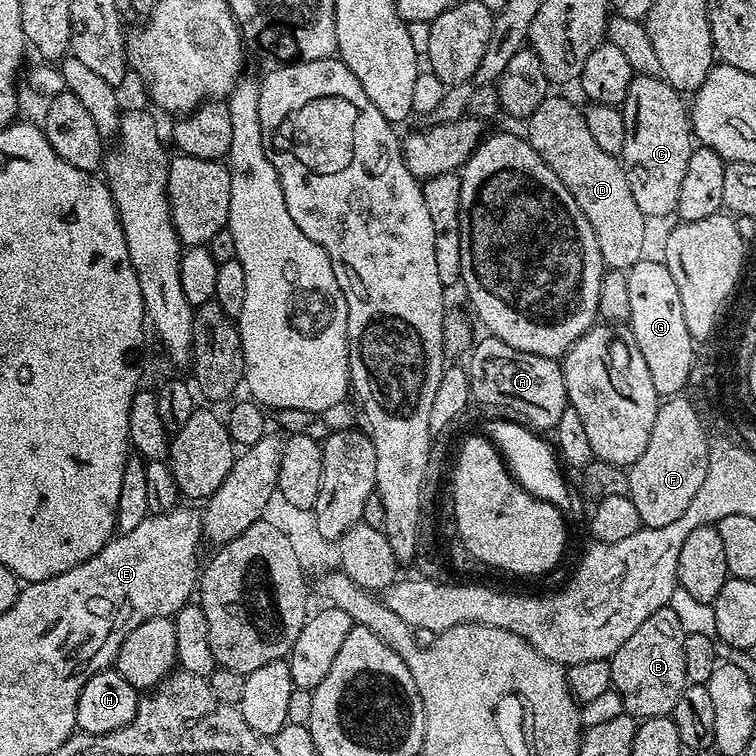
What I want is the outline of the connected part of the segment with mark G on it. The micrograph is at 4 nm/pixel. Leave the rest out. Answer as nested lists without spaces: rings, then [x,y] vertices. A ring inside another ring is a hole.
[[[639,260],[634,267],[627,269],[627,274],[632,315],[630,335],[638,350],[642,350],[642,358],[646,358],[657,397],[671,398],[687,389],[695,360],[690,330],[686,330],[686,318],[682,315],[678,286],[668,267],[658,261]]]

